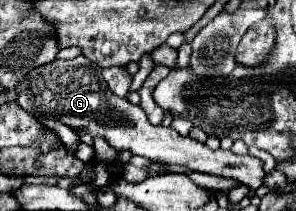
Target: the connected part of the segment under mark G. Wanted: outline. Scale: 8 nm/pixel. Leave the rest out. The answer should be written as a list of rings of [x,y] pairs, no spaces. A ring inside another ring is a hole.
[[[78,55],[70,61],[54,59],[50,65],[42,65],[26,75],[26,81],[18,85],[18,101],[22,109],[26,109],[32,117],[50,117],[68,125],[70,129],[80,129],[90,133],[92,137],[104,137],[116,151],[132,151],[134,155],[164,161],[170,165],[186,165],[198,173],[210,173],[234,179],[250,189],[258,189],[264,183],[262,161],[250,155],[236,155],[232,151],[212,151],[204,143],[194,141],[190,137],[182,137],[172,127],[152,125],[142,111],[142,107],[132,105],[128,99],[114,97],[102,79],[102,69],[94,65],[94,61]],[[112,105],[114,105],[114,121],[112,121]]]

